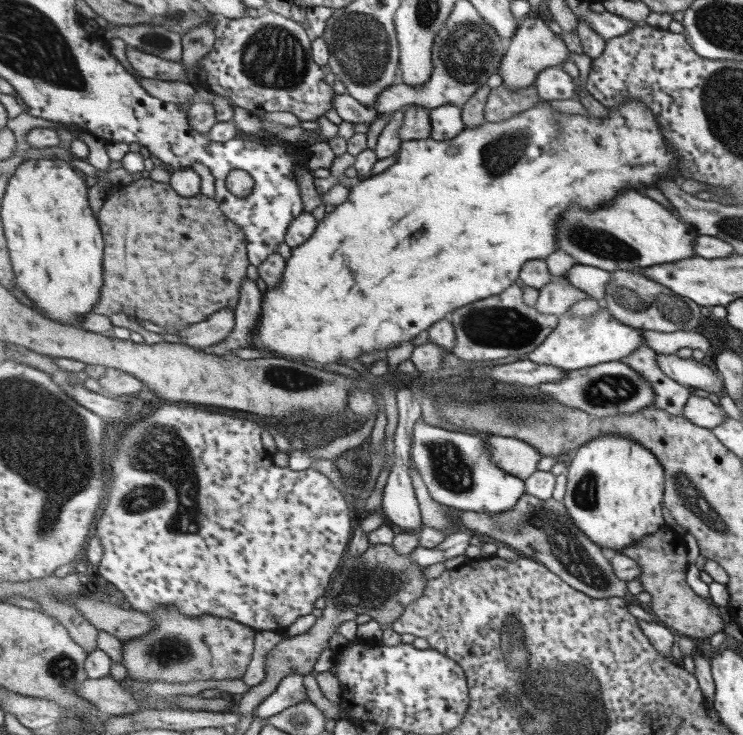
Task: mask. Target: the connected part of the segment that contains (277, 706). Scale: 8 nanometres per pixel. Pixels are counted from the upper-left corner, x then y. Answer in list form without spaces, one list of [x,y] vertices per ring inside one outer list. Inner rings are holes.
[[[289,674],[286,676],[271,694],[267,696],[265,700],[259,706],[255,712],[255,718],[266,719],[269,716],[275,716],[283,710],[287,710],[289,706],[295,706],[295,704],[303,704],[303,702],[309,701],[309,694],[305,690],[305,684],[303,684],[303,676],[299,674]]]

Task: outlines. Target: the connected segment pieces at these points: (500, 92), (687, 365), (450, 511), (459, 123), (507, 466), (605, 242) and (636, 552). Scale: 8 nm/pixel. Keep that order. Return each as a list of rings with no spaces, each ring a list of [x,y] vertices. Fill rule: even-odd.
[[[507,84],[492,89],[485,107],[487,123],[509,121],[517,114],[535,107],[541,101],[537,86],[529,86],[523,90],[511,90]]]
[[[661,353],[657,355],[657,362],[667,376],[679,381],[685,387],[699,388],[709,393],[721,394],[724,385],[719,372],[711,370],[709,366],[689,358],[679,358],[675,354]]]
[[[413,476],[413,485],[422,510],[422,520],[426,527],[435,528],[441,533],[451,535],[456,532],[457,524],[453,507],[445,506],[436,502],[430,494],[428,487],[421,476]]]
[[[445,104],[439,108],[417,108],[417,110],[429,110],[429,124],[432,132],[428,136],[436,141],[454,139],[465,127],[464,108],[454,104]]]
[[[488,435],[488,438],[493,454],[491,462],[499,463],[508,474],[526,480],[538,472],[538,464],[543,457],[537,448],[519,438],[497,435]]]
[[[629,190],[613,206],[603,206],[593,212],[579,208],[567,212],[559,226],[559,249],[575,257],[578,264],[609,272],[645,270],[698,257],[695,251],[698,235],[681,217],[673,216],[653,198]]]
[[[665,525],[656,534],[616,552],[635,559],[643,567],[639,582],[643,583],[644,591],[653,596],[652,609],[659,622],[697,640],[708,639],[715,632],[722,632],[721,611],[711,601],[698,596],[687,584],[687,548],[671,528]]]

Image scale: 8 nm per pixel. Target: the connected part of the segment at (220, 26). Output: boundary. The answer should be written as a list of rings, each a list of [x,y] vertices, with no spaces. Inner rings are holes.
[[[263,11],[256,18],[239,18],[239,19],[231,19],[221,16],[217,17],[215,34],[217,40],[211,50],[210,54],[207,54],[198,64],[203,68],[203,70],[207,73],[207,83],[206,87],[212,90],[214,93],[220,96],[227,96],[227,98],[231,98],[231,100],[240,107],[243,107],[247,110],[255,110],[255,108],[261,108],[268,112],[292,112],[296,114],[301,121],[317,121],[319,116],[325,116],[331,108],[333,108],[333,97],[337,97],[335,90],[333,90],[333,86],[331,84],[327,84],[325,82],[325,69],[322,68],[315,59],[312,58],[312,41],[313,39],[309,35],[308,30],[305,30],[301,24],[297,24],[297,22],[293,22],[289,18],[285,18],[285,16],[281,16],[281,14],[277,14],[277,12],[271,11]]]

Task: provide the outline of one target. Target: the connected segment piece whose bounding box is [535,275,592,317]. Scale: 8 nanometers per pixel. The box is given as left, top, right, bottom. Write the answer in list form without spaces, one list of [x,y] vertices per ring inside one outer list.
[[[567,275],[553,276],[549,284],[539,289],[539,297],[535,304],[537,311],[545,314],[561,316],[571,309],[571,306],[592,298],[589,293],[575,287]]]

